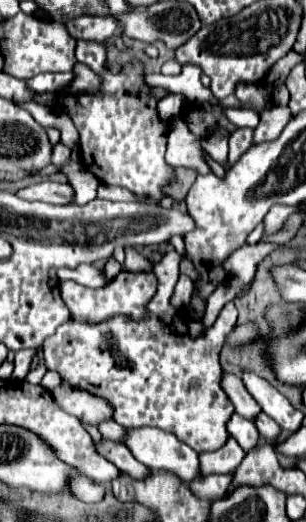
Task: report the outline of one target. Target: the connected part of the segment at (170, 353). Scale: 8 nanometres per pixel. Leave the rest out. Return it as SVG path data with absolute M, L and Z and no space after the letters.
M169 251L153 267L159 287L143 321L127 321L125 317L95 325L67 321L43 343L43 357L47 369L59 371L73 387L105 397L115 407L113 419L119 425L131 429L157 427L177 435L197 453L217 451L229 439L227 421L235 413L221 387L219 351L237 321L237 309L235 303L227 303L215 325L199 339L191 339L185 313L169 303L179 277L179 261L181 255Z

